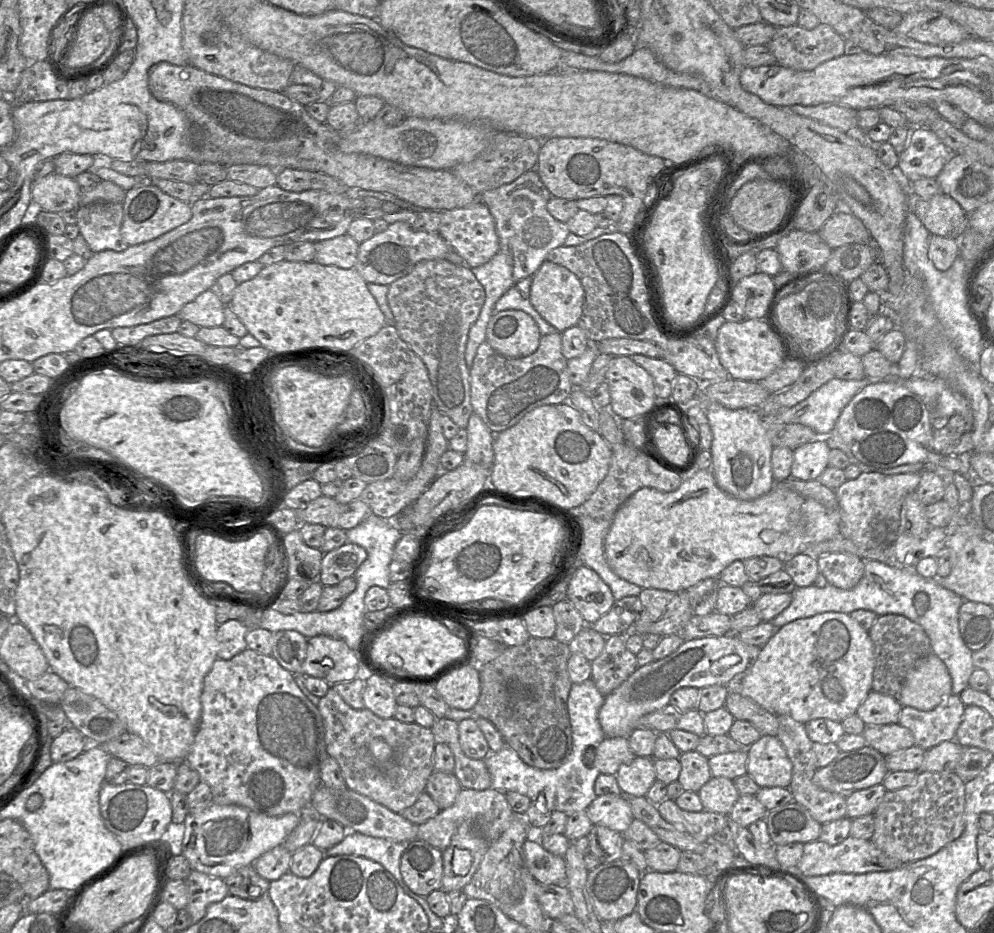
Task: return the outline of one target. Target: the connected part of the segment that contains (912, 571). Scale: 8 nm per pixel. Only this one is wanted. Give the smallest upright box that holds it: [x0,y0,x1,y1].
[770,560,976,695]

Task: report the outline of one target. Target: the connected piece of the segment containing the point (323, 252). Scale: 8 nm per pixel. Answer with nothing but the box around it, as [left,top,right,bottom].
[314,234,360,269]

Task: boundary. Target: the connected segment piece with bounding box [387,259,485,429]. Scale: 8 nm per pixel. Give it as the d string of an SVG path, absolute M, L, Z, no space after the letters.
M446 259L425 260L389 285L387 301L399 337L427 368L434 406L465 429L473 414L465 350L469 330L485 302L483 286L466 264L456 265Z

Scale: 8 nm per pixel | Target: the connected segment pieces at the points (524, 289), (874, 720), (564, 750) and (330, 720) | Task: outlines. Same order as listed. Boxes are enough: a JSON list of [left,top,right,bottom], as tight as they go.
[[492,277,559,336],[856,690,902,725],[472,637,573,769],[317,687,437,814]]

